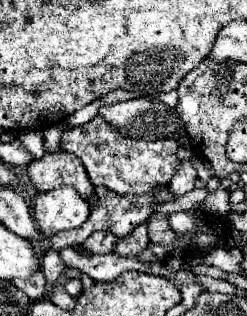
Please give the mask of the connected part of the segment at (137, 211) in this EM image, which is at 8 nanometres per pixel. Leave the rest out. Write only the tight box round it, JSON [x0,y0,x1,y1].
[34,192,154,252]

